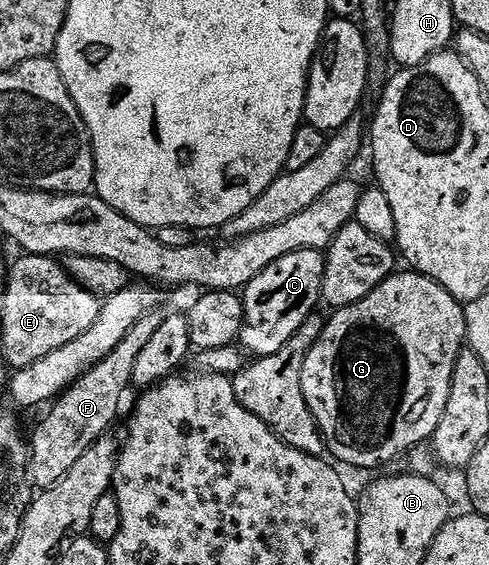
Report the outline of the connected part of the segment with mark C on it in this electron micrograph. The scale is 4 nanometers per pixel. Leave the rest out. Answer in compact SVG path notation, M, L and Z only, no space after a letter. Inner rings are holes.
M318 250L294 251L273 261L273 265L269 265L260 275L253 277L251 284L241 291L243 324L239 330L238 346L243 346L255 359L264 359L278 353L299 332L304 321L312 318L313 311L310 311L310 307L321 299L324 262L324 256Z

